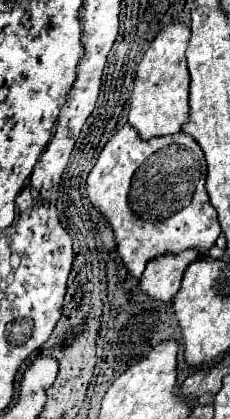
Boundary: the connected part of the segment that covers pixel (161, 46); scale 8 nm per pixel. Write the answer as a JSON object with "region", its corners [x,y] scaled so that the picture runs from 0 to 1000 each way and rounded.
{"region":[[[800,57],[713,62],[678,81],[643,124],[626,129],[617,148],[591,162],[557,291],[600,310],[600,320],[626,334],[787,315],[796,296],[817,286],[826,181],[817,181],[809,134],[800,134],[817,91],[826,91],[826,72]]]}

